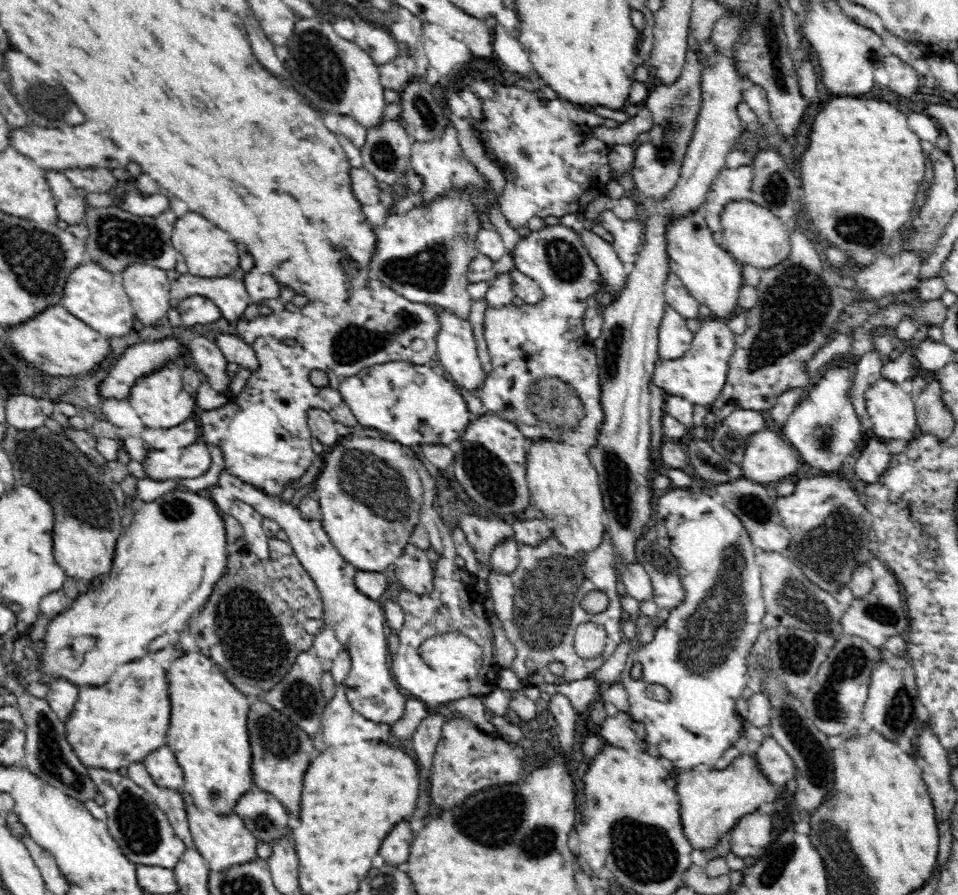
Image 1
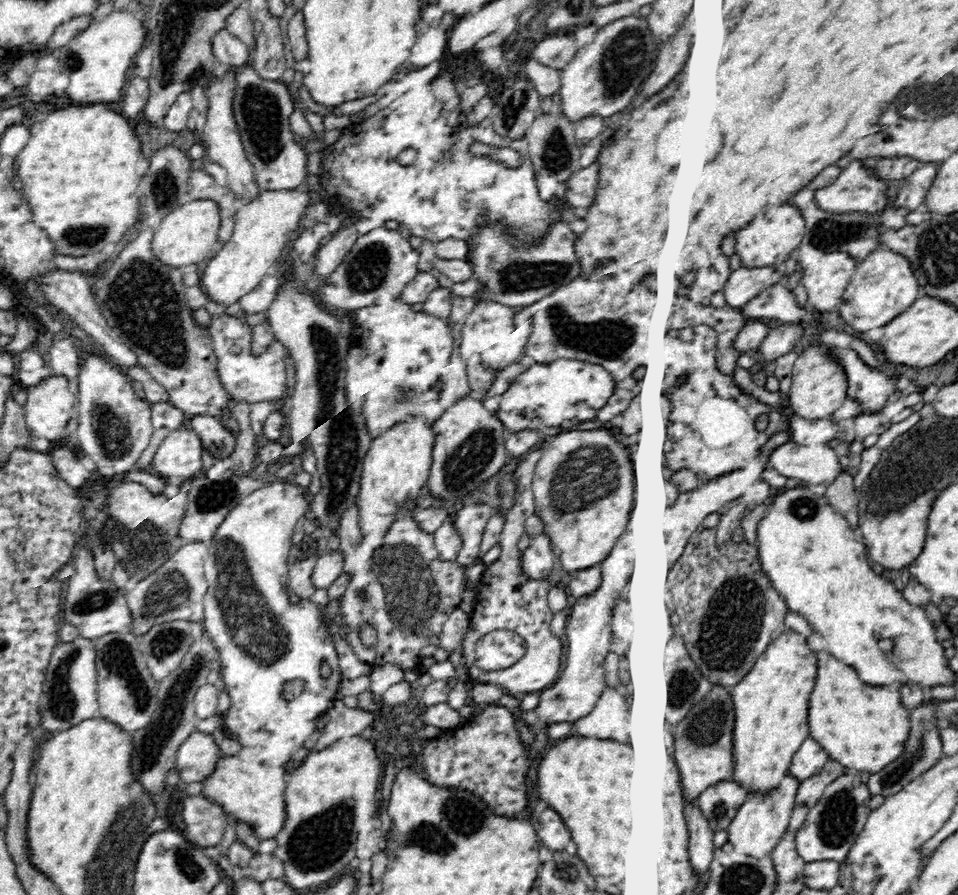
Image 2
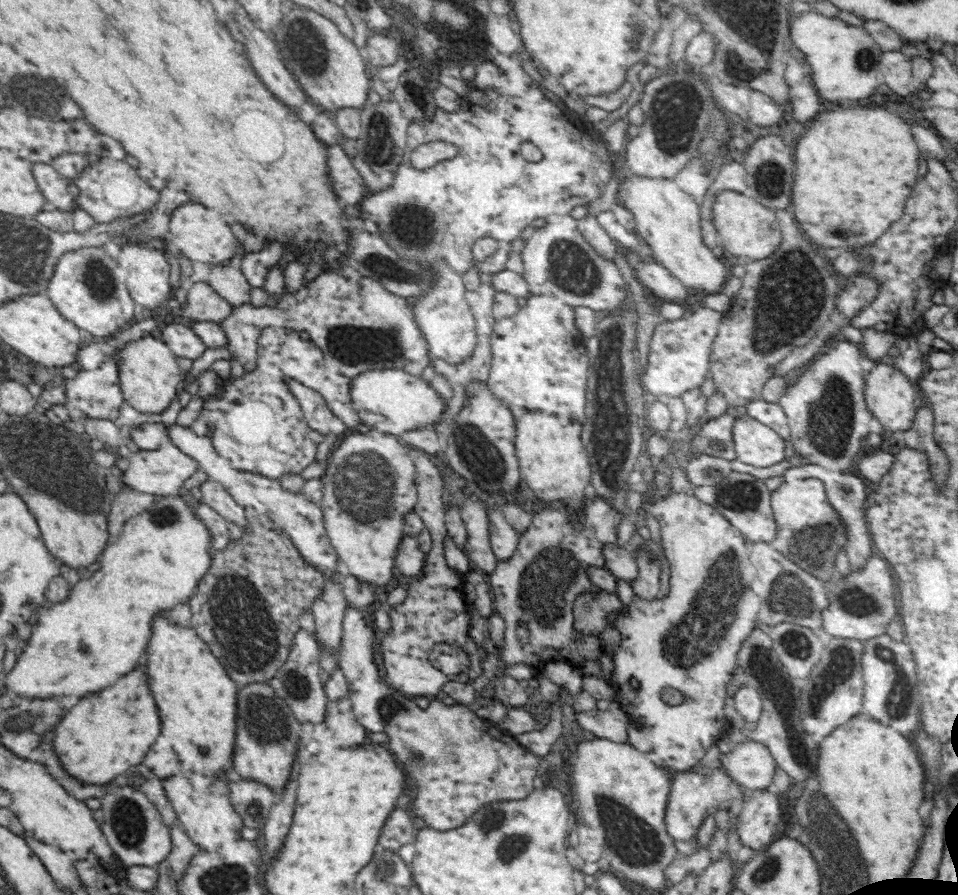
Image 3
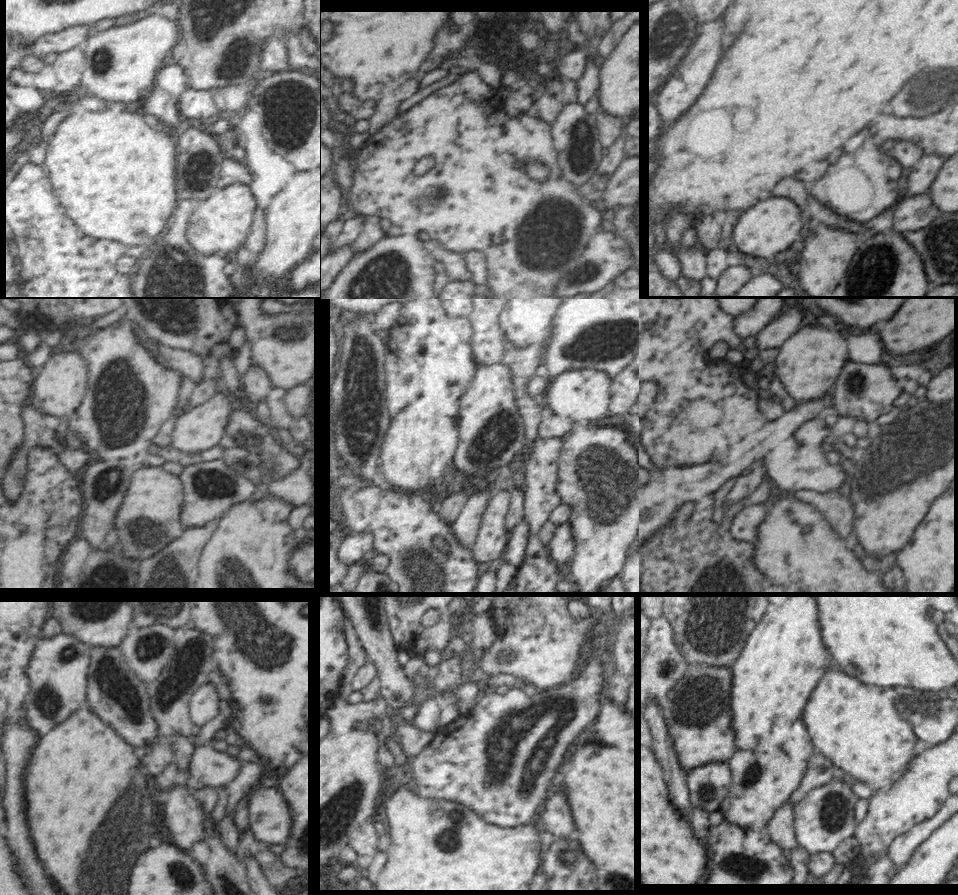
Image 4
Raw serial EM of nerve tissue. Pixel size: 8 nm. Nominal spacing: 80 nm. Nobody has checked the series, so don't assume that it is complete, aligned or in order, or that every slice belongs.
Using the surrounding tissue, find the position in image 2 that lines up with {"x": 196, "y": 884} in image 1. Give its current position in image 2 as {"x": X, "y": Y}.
{"x": 777, "y": 880}

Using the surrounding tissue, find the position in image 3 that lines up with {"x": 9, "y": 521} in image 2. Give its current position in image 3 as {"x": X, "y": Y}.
{"x": 937, "y": 516}

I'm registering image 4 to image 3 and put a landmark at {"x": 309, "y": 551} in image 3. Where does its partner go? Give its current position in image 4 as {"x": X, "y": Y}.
{"x": 644, "y": 545}

